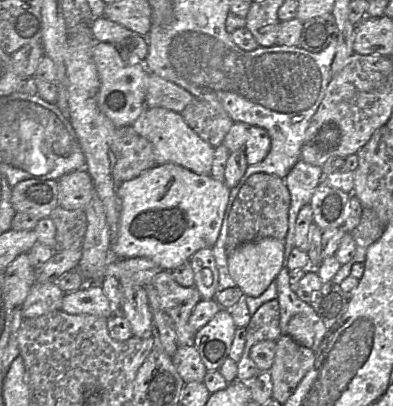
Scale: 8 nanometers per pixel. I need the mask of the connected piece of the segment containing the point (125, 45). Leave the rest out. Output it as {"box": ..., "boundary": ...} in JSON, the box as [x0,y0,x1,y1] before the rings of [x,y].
{"box":[91,16,149,63],"boundary":[[[104,16],[94,18],[91,30],[96,42],[114,45],[128,63],[145,63],[149,52],[146,36],[142,36]]]}

